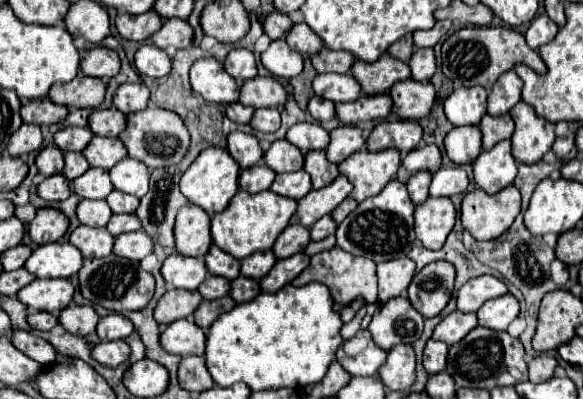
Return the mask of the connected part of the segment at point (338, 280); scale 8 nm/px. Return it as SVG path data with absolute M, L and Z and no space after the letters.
M331 248L325 252L319 252L311 258L311 264L305 272L301 272L301 276L297 276L297 280L293 280L295 286L305 286L307 282L325 282L325 286L329 286L331 296L335 300L335 304L339 306L347 306L353 300L357 300L359 296L365 298L365 302L369 304L377 304L377 276L375 276L375 264L369 258L361 258L361 256L353 256L341 248Z

